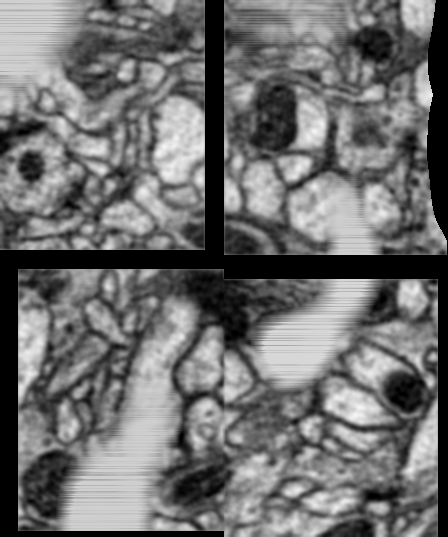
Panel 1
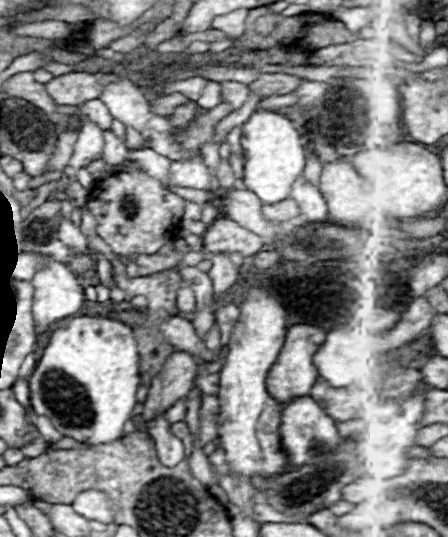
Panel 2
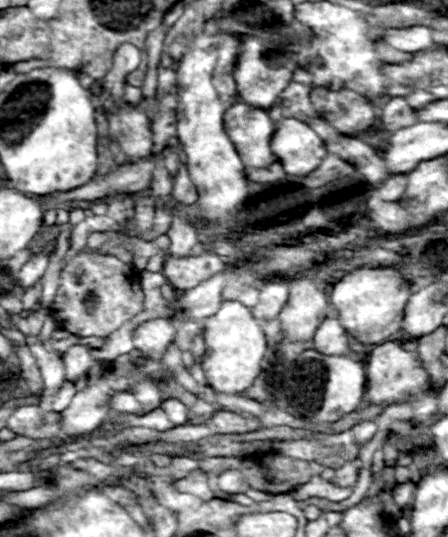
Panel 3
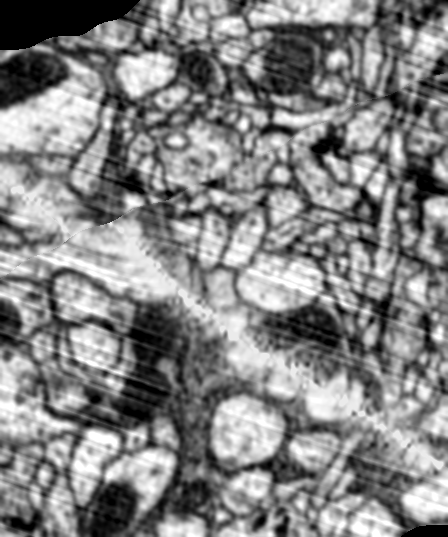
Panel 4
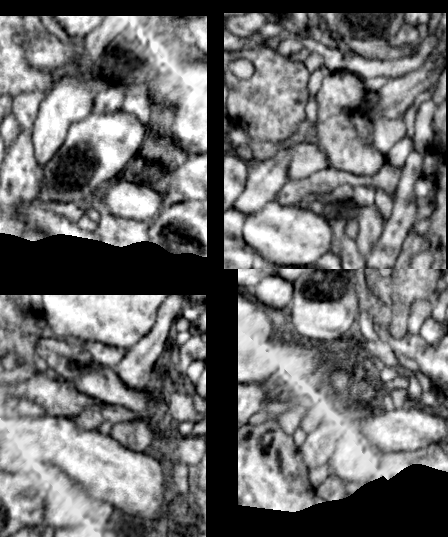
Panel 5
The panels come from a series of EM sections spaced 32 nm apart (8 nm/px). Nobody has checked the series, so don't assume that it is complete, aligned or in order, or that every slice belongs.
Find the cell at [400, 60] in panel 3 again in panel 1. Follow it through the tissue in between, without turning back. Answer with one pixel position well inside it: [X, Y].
[293, 491]

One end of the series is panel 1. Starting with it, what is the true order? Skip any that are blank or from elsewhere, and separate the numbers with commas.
1, 2, 3, 4, 5

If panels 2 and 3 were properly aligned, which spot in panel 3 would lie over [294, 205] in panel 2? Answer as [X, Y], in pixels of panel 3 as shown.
[255, 300]

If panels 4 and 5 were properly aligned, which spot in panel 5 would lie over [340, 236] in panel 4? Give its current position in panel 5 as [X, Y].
[354, 199]

